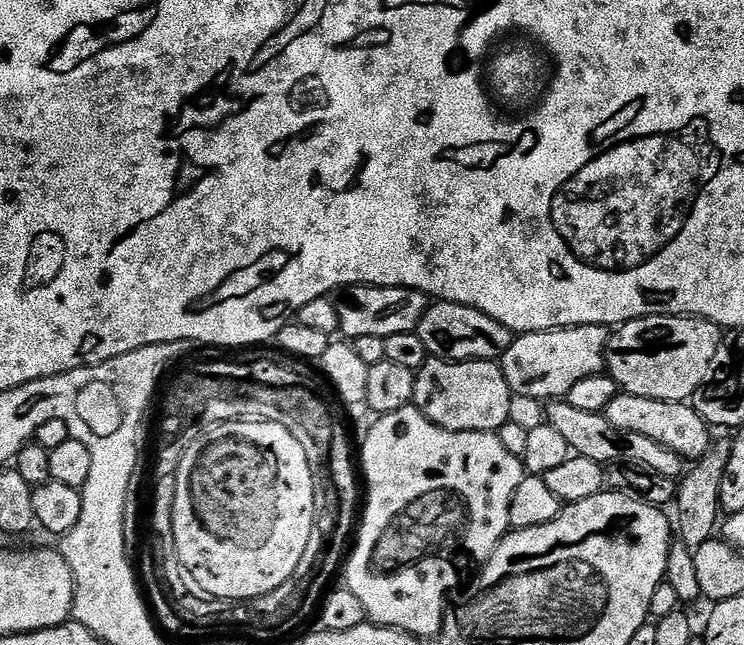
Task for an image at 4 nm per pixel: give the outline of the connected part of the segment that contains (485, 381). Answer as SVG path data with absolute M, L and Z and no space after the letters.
M429 358L425 364L416 373L416 394L414 397L414 407L420 411L430 422L434 422L438 426L442 426L446 430L454 430L455 432L495 432L499 433L502 425L508 423L512 412L512 400L514 401L514 394L510 390L510 386L506 382L506 378L502 374L499 363L490 360L438 360Z

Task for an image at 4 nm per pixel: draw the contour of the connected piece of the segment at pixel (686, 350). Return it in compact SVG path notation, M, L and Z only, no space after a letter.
M643 316L627 320L609 335L604 367L621 392L671 404L688 402L709 379L708 371L720 348L722 352L720 335L720 325L694 316Z

